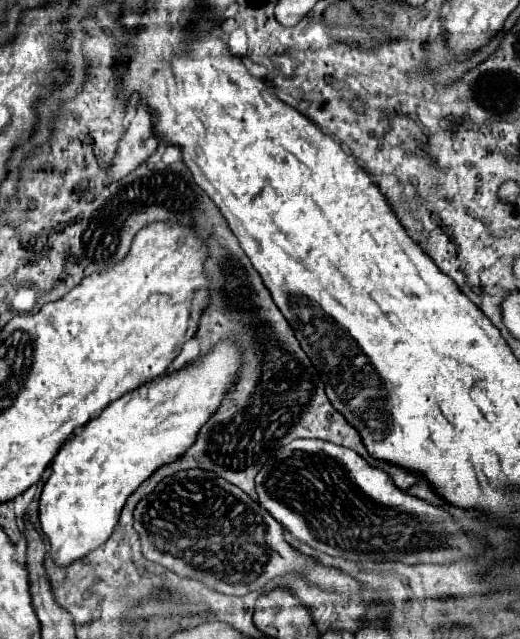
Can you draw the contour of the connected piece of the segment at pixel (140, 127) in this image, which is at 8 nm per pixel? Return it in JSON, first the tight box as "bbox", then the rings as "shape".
{"bbox":[111,105,157,179],"shape":[[[147,105],[135,107],[135,117],[129,123],[127,133],[123,135],[117,155],[111,165],[111,179],[121,179],[133,171],[141,161],[145,161],[157,149],[153,117]]]}

